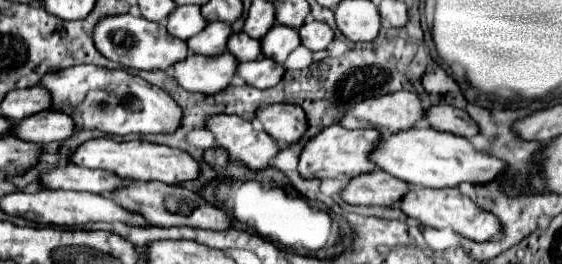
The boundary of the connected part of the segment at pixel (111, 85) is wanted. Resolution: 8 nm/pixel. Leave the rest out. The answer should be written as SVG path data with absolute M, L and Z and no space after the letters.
M69 66L47 72L39 86L51 94L51 110L71 116L77 128L97 128L105 134L161 134L173 132L181 124L181 112L175 100L127 70Z

